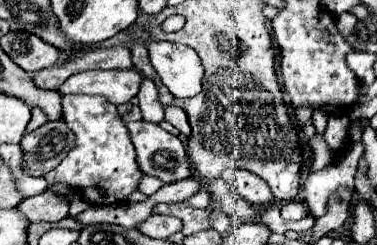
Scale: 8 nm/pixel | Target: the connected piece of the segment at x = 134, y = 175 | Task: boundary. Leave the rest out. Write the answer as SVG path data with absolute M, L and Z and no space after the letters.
M65 95L63 119L73 129L77 139L75 147L67 153L61 165L43 175L49 185L65 183L95 205L115 205L137 191L143 173L137 169L139 165L135 163L133 143L113 103L95 95Z

